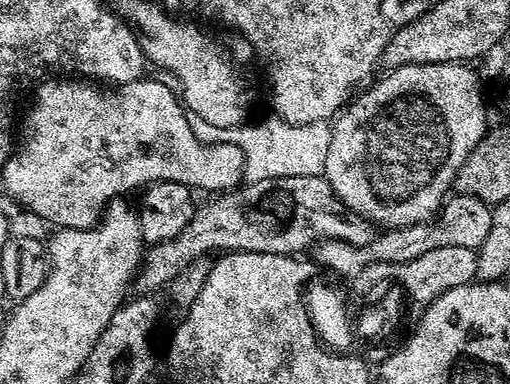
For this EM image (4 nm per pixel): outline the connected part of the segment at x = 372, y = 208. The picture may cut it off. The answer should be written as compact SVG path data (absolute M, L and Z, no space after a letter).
M429 62L428 64L408 64L407 66L393 67L387 73L390 74L387 78L380 79L378 83L375 81L369 87L371 90L367 94L359 93L357 95L359 98L356 99L357 97L355 97L337 115L332 126L331 144L328 146L324 177L338 201L342 203L349 213L358 215L365 222L369 222L375 227L392 230L401 226L424 223L431 217L430 210L432 212L437 211L443 205L444 199L447 197L446 189L450 190L453 187L454 178L464 164L466 157L472 153L474 146L485 137L488 131L486 110L482 107L482 86L478 83L477 76L468 67L469 65L460 62Z

